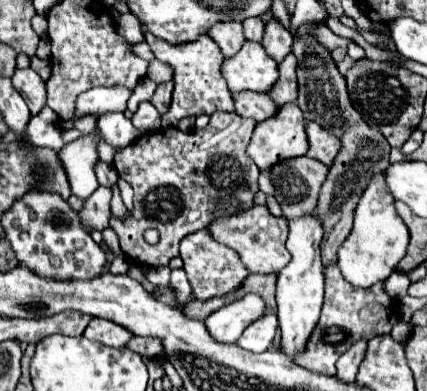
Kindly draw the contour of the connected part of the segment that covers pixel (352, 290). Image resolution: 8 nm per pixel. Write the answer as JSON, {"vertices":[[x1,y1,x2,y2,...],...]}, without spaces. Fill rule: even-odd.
{"vertices":[[337,265,325,267,325,303,321,309,319,323,315,325,309,345,305,345,305,353,297,353,293,361,309,371,335,375,337,359,359,339,373,339,377,335,385,335,391,327,399,323,397,303,383,291,383,283,373,285,371,289,359,289,349,285]]}

